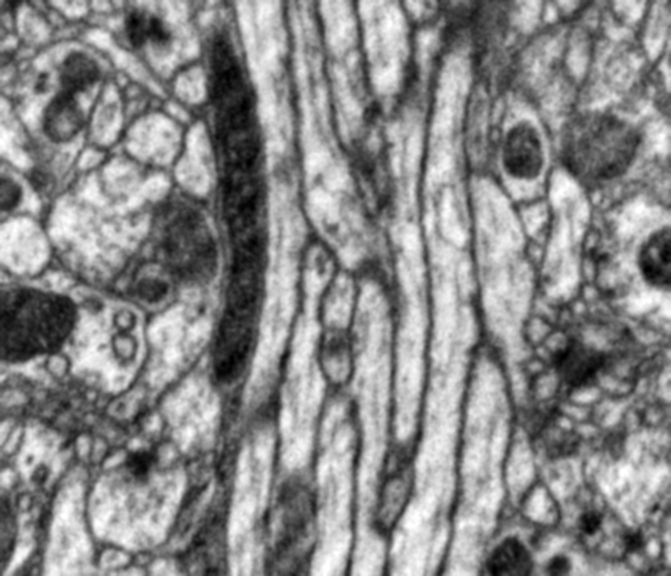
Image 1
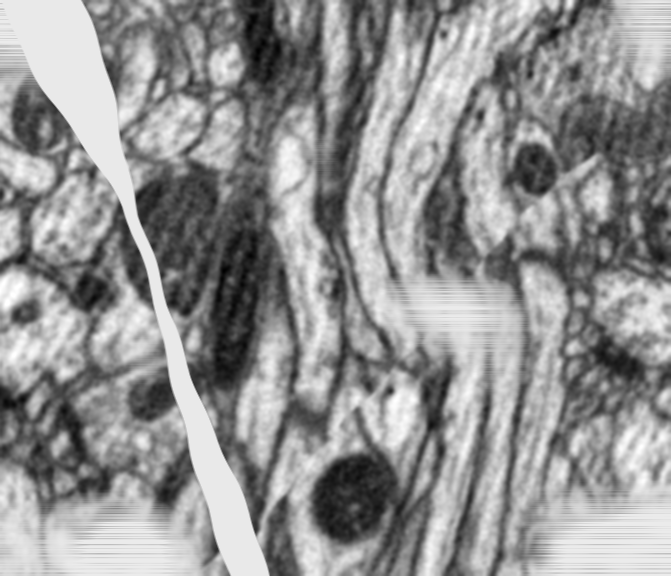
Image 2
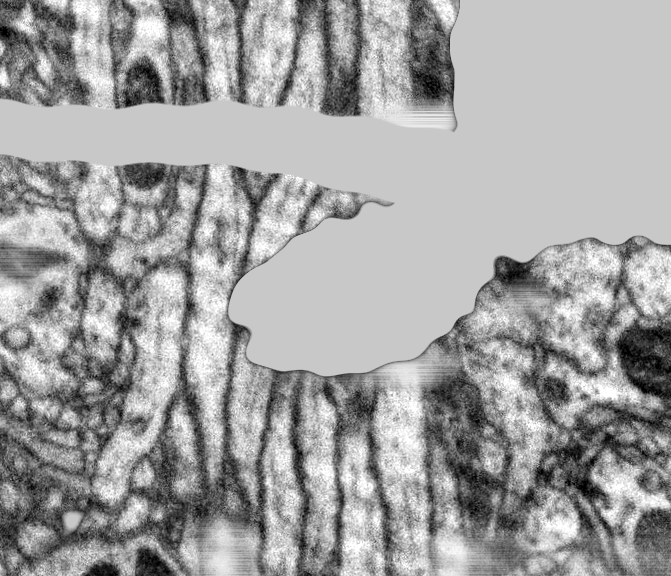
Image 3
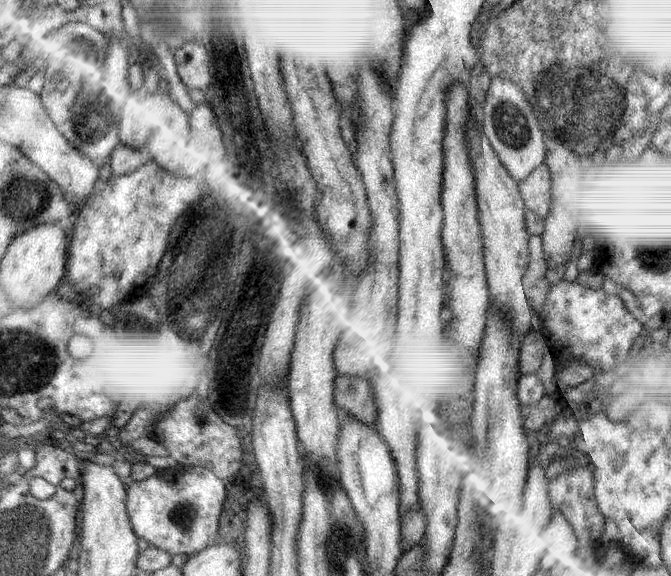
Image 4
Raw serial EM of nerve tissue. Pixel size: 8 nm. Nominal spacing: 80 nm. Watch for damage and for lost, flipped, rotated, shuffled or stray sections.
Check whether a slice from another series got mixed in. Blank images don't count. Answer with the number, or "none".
none

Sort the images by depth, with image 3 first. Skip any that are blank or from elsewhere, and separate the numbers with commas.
3, 1, 4, 2

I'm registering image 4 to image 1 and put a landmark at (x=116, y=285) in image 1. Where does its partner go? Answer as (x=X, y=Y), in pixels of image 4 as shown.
(x=110, y=324)

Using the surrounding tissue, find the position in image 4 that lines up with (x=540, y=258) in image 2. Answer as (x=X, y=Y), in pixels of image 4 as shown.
(x=506, y=288)

